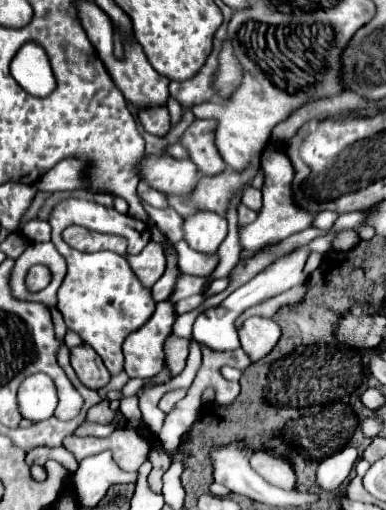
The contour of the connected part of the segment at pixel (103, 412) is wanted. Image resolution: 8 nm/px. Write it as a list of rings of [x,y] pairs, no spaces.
[[[103,400],[89,409],[87,421],[97,421],[96,423],[109,424],[113,421],[115,413],[109,407],[110,401]]]

